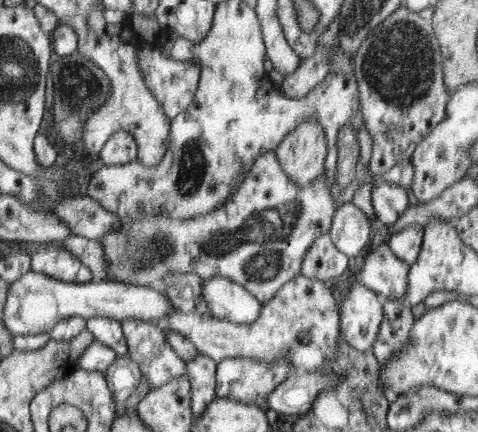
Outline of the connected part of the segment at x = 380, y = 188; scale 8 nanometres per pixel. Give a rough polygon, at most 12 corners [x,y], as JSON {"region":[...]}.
{"region":[[377,182],[371,190],[375,218],[392,227],[408,207],[406,189]]}

